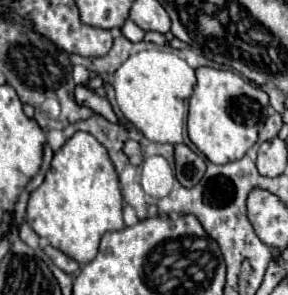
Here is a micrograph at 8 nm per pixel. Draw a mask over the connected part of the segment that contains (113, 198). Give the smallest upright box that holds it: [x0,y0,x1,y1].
[27,131,125,265]

